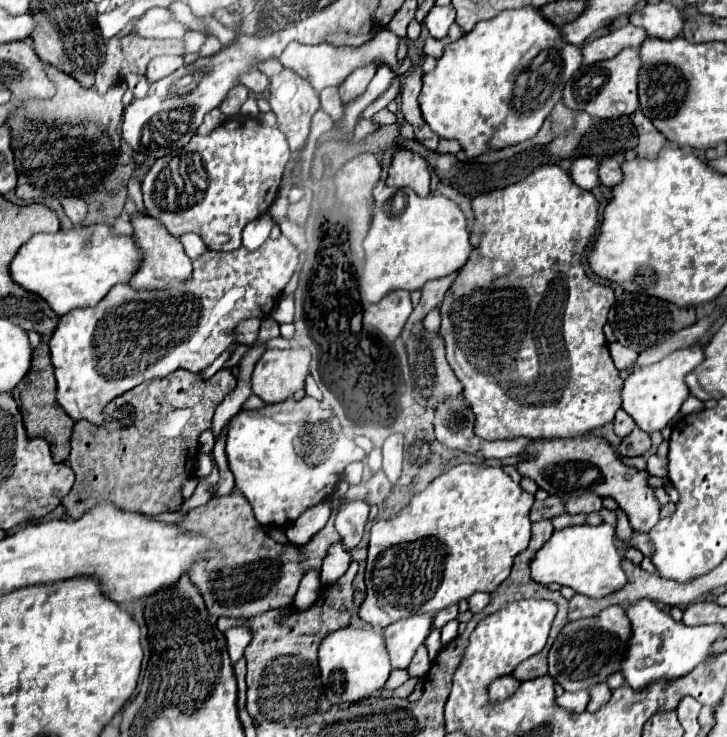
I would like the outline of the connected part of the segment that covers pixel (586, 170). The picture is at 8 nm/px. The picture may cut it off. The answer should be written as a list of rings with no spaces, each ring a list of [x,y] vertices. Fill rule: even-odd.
[[[579,157],[571,165],[571,177],[573,181],[583,187],[583,189],[593,189],[599,185],[599,175],[597,175],[599,161],[593,157]]]

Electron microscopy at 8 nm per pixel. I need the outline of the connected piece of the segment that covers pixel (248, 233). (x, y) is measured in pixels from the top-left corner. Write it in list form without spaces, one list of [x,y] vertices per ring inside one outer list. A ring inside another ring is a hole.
[[[261,215],[259,219],[247,223],[243,229],[243,247],[249,251],[257,249],[269,237],[271,227],[273,227],[273,221],[269,215]]]

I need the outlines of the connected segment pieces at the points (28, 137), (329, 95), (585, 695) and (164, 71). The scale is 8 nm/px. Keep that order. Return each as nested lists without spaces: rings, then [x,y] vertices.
[[[49,67],[49,77],[55,83],[57,91],[51,99],[27,99],[21,105],[27,107],[21,113],[7,119],[7,125],[13,135],[13,153],[17,167],[17,197],[21,199],[39,199],[39,197],[87,197],[95,193],[107,175],[113,173],[119,159],[121,145],[121,119],[123,103],[121,97],[127,91],[127,83],[121,81],[113,85],[105,95],[99,95],[95,87],[81,87],[73,77]]]
[[[325,87],[321,91],[321,109],[335,121],[339,121],[343,117],[343,101],[339,99],[337,87]]]
[[[565,691],[561,697],[557,697],[559,707],[563,707],[567,711],[575,711],[575,713],[585,711],[587,701],[589,701],[589,691],[579,691],[579,693],[567,693]]]
[[[163,55],[163,57],[155,57],[149,67],[147,67],[147,73],[145,77],[149,77],[149,81],[159,81],[167,75],[171,75],[173,71],[177,71],[179,67],[183,67],[183,57],[175,57],[175,55]]]

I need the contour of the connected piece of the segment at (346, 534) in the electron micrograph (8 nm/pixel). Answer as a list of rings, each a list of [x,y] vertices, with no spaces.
[[[351,501],[339,511],[335,519],[335,529],[341,535],[343,545],[347,549],[353,549],[359,545],[367,517],[369,517],[369,505],[363,501]]]

